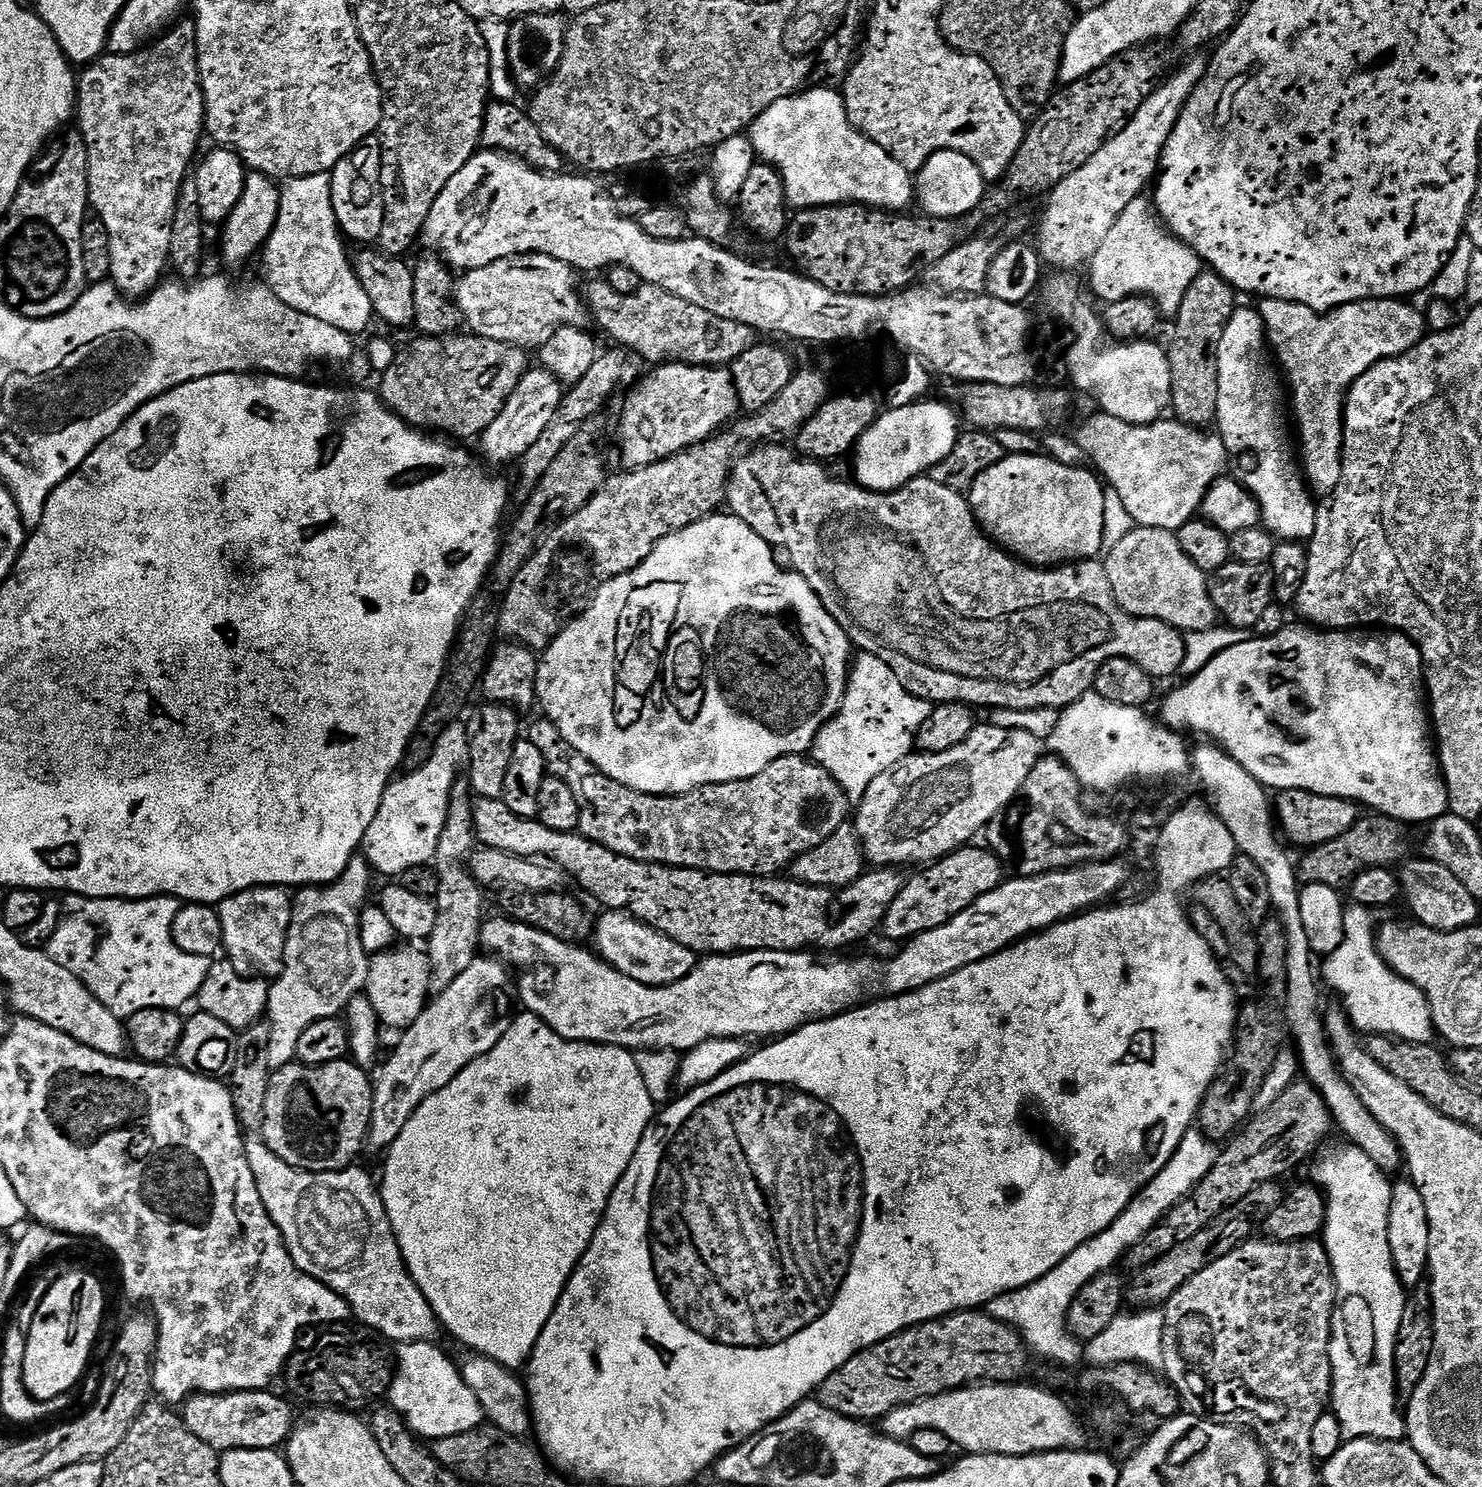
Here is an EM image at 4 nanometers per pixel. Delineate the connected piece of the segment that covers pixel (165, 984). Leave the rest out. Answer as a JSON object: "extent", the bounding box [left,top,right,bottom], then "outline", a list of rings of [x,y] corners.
{"extent":[46,894,213,1018],"outline":[[[68,894],[62,900],[62,919],[58,930],[54,930],[53,937],[50,938],[46,951],[54,962],[58,962],[58,966],[62,966],[66,970],[70,970],[70,974],[74,974],[89,990],[94,994],[94,998],[98,1002],[102,1002],[102,1006],[106,1006],[106,1010],[110,1010],[115,1016],[127,1018],[138,1014],[138,1010],[146,1010],[147,1008],[171,1008],[173,1010],[183,1009],[183,1004],[195,1001],[196,995],[200,992],[202,982],[206,982],[206,974],[212,969],[213,961],[207,956],[195,956],[194,954],[186,954],[186,950],[178,950],[178,946],[172,937],[172,918],[173,909],[156,908],[157,901],[151,900],[90,900],[87,896],[77,896]]]}

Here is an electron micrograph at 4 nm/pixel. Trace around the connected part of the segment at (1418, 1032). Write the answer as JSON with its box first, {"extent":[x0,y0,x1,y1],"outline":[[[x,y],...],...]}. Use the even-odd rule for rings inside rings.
{"extent":[1322,906,1434,1044],"outline":[[[1352,906],[1344,914],[1344,937],[1342,946],[1338,950],[1327,953],[1328,960],[1322,964],[1322,980],[1329,984],[1338,995],[1344,999],[1343,1007],[1348,1013],[1353,1025],[1380,1024],[1379,1035],[1395,1036],[1398,1040],[1405,1040],[1411,1044],[1432,1044],[1434,1029],[1432,1026],[1432,1011],[1428,1009],[1428,997],[1418,986],[1414,986],[1406,978],[1402,978],[1380,956],[1376,948],[1377,921],[1372,921],[1373,913],[1369,909]]]}

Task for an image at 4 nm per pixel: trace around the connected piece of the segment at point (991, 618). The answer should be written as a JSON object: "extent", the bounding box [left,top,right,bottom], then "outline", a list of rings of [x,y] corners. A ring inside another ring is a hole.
{"extent":[727,444,1185,712],"outline":[[[784,444],[756,446],[749,452],[752,453],[745,460],[744,457],[737,459],[732,475],[728,477],[727,511],[746,522],[746,526],[750,526],[750,530],[754,530],[758,538],[777,549],[784,548],[785,554],[792,559],[791,567],[799,576],[806,578],[806,582],[810,582],[814,594],[818,594],[828,613],[835,618],[838,626],[842,626],[853,645],[861,653],[886,662],[886,666],[894,670],[898,682],[902,682],[911,696],[931,700],[936,704],[966,704],[977,709],[1009,708],[1012,712],[1028,712],[1031,708],[1063,710],[1075,700],[1081,700],[1087,692],[1093,691],[1097,670],[1102,662],[1110,658],[1130,658],[1154,678],[1177,675],[1181,671],[1185,637],[1180,629],[1171,628],[1161,620],[1143,620],[1141,616],[1129,616],[1126,610],[1122,610],[1110,590],[1110,578],[1106,578],[1106,570],[1099,559],[1069,562],[1049,568],[1023,563],[985,535],[981,525],[976,523],[976,513],[972,511],[972,505],[961,493],[946,486],[938,486],[938,482],[931,478],[911,480],[894,492],[871,492],[855,482],[847,484],[844,480],[835,480],[824,469],[827,467],[823,463],[797,458],[793,449]]]}

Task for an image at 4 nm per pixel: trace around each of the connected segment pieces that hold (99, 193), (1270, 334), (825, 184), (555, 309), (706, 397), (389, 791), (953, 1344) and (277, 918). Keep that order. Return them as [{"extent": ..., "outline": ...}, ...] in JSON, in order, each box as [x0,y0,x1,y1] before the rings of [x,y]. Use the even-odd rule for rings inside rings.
[{"extent":[74,34,206,298],"outline":[[[172,34],[161,35],[151,46],[134,54],[101,56],[79,73],[76,86],[74,116],[80,119],[78,131],[88,143],[88,202],[91,211],[106,222],[106,234],[110,234],[111,283],[128,298],[147,296],[165,279],[178,194],[197,159],[200,135],[206,132],[195,43],[176,44],[175,38],[168,35]]]},{"extent":[1258,298,1426,494],"outline":[[[1264,298],[1259,301],[1258,311],[1264,323],[1264,335],[1271,355],[1282,369],[1290,389],[1290,412],[1296,415],[1296,432],[1300,435],[1298,460],[1307,487],[1313,493],[1327,494],[1334,490],[1334,486],[1338,486],[1338,478],[1342,478],[1344,401],[1348,389],[1362,374],[1366,374],[1366,370],[1370,370],[1370,366],[1406,354],[1419,340],[1423,340],[1426,335],[1425,313],[1400,298],[1359,300],[1333,308],[1331,312],[1315,312],[1310,306],[1302,306],[1298,302]]]},{"extent":[750,86,914,210],"outline":[[[812,86],[795,96],[787,96],[752,121],[750,139],[763,163],[776,168],[784,183],[787,203],[793,209],[818,208],[825,204],[862,204],[881,210],[904,210],[914,200],[914,176],[882,146],[870,142],[848,121],[843,95],[832,86]]]},{"extent":[456,252,590,350],"outline":[[[531,252],[528,256],[511,256],[510,258],[502,258],[498,262],[494,262],[490,266],[482,266],[481,268],[470,268],[463,273],[464,277],[459,277],[456,285],[456,304],[460,307],[460,314],[465,325],[469,324],[471,331],[482,338],[490,338],[494,342],[506,342],[513,344],[515,348],[525,350],[539,349],[540,345],[546,342],[546,338],[550,338],[559,330],[561,326],[566,328],[583,328],[587,329],[590,324],[590,313],[586,307],[585,297],[576,289],[576,276],[578,277],[577,269],[570,267],[566,262],[562,262],[558,258],[550,258],[542,254],[534,254]]]},{"extent":[616,362,741,470],"outline":[[[665,362],[651,371],[629,390],[620,408],[616,440],[620,443],[619,467],[624,470],[645,468],[712,439],[725,426],[731,425],[741,411],[740,399],[727,367]]]},{"extent":[361,720,467,878],"outline":[[[460,720],[451,723],[436,739],[427,762],[388,785],[378,814],[366,830],[361,844],[364,858],[377,875],[398,878],[406,870],[429,865],[435,859],[449,810],[450,794],[459,775],[458,765],[463,765],[467,751],[467,725]]]},{"extent":[818,1310,1029,1422],"outline":[[[969,1310],[966,1312],[955,1312],[949,1316],[943,1316],[937,1320],[931,1320],[925,1324],[917,1324],[914,1328],[907,1328],[898,1334],[894,1334],[890,1338],[886,1338],[882,1342],[878,1342],[874,1346],[862,1349],[858,1354],[854,1354],[841,1368],[834,1370],[834,1374],[830,1374],[830,1378],[822,1381],[818,1389],[818,1399],[822,1406],[826,1406],[830,1410],[834,1410],[838,1414],[842,1414],[851,1420],[859,1420],[861,1422],[876,1422],[881,1418],[891,1414],[894,1410],[898,1410],[907,1404],[913,1404],[919,1400],[925,1400],[931,1396],[937,1396],[943,1392],[955,1392],[957,1388],[967,1388],[969,1386],[979,1385],[981,1382],[989,1384],[1015,1384],[1023,1381],[1024,1376],[1028,1372],[1028,1352],[1029,1345],[1024,1343],[1024,1337],[1016,1331],[1010,1324],[1003,1324],[1000,1320],[996,1320],[993,1316],[988,1315],[984,1310]]]},{"extent":[218,886,293,978],"outline":[[[279,886],[271,888],[251,888],[239,892],[236,896],[227,896],[218,905],[220,921],[222,922],[222,938],[226,958],[241,974],[249,978],[275,978],[279,976],[284,965],[284,947],[286,934],[292,921],[293,897]]]}]

